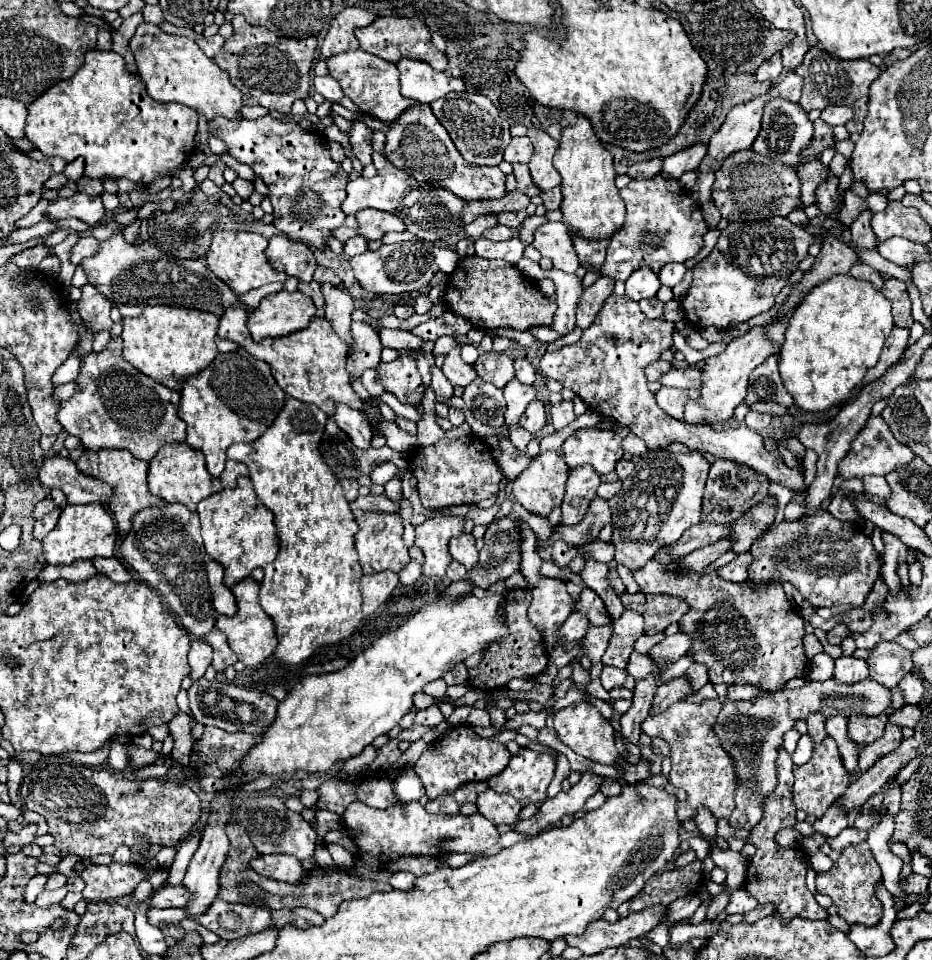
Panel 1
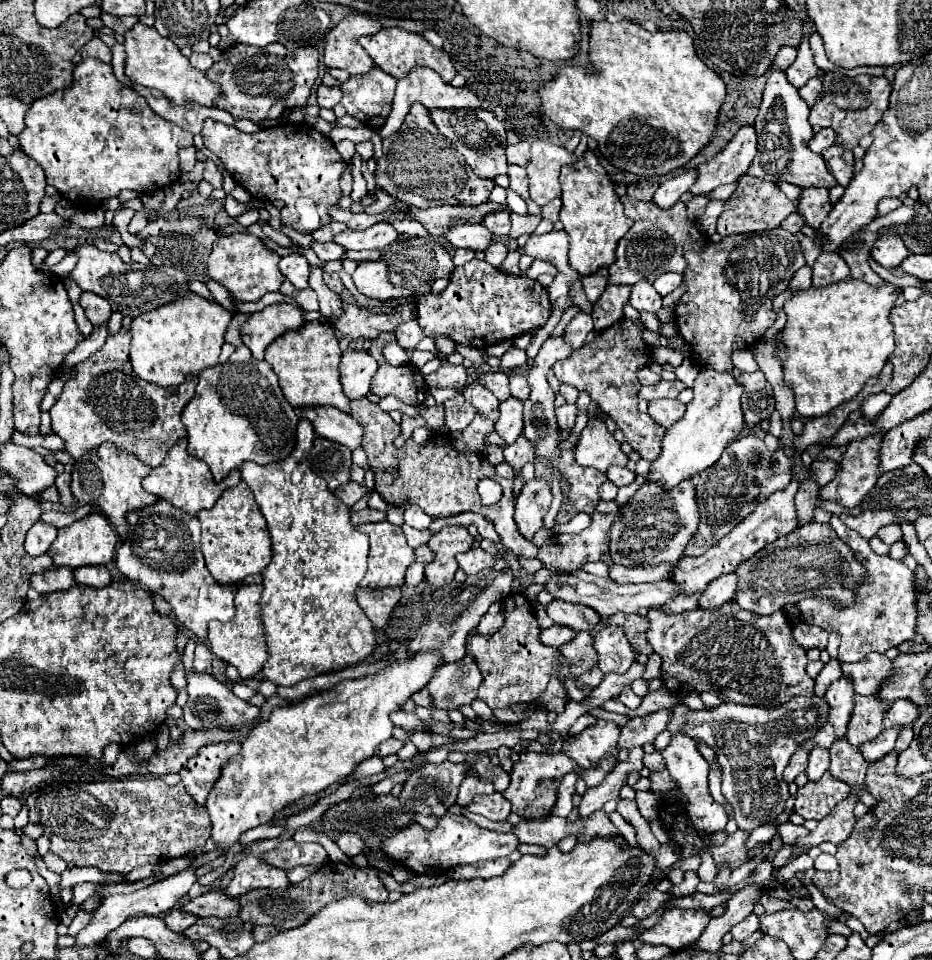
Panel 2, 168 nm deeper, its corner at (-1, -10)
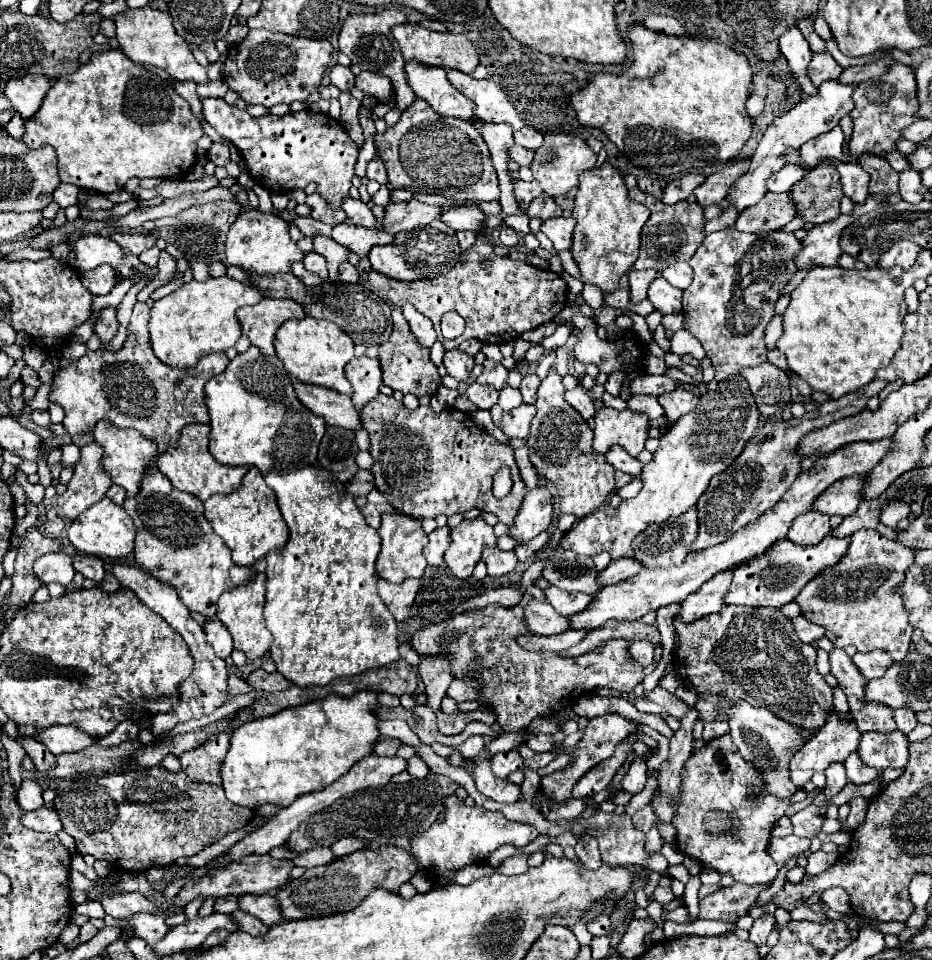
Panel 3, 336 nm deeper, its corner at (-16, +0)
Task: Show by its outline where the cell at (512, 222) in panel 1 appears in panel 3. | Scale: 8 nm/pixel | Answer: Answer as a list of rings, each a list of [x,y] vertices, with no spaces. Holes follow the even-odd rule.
[[[540,194],[538,198],[534,198],[526,210],[526,214],[530,218],[542,218],[542,220],[548,220],[548,218],[554,218],[554,216],[562,216],[562,208],[554,202],[552,196],[548,194]]]

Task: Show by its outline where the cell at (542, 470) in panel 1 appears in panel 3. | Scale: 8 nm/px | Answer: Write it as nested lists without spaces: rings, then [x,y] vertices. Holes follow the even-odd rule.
[[[536,486],[524,496],[524,502],[516,514],[516,524],[510,526],[508,536],[526,542],[544,532],[552,522],[552,494],[546,486]]]

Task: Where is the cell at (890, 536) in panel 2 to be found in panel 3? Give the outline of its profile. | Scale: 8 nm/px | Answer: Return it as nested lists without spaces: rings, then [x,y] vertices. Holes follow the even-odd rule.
[[[900,500],[886,502],[884,508],[880,510],[880,522],[890,528],[896,528],[902,518],[908,518],[908,514],[910,514],[910,506],[906,502],[900,502]]]

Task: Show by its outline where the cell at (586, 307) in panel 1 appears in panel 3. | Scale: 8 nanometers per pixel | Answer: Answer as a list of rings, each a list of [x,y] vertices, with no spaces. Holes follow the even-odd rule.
[[[632,270],[628,276],[630,276],[630,298],[632,302],[640,302],[646,298],[646,290],[658,274],[656,270]]]

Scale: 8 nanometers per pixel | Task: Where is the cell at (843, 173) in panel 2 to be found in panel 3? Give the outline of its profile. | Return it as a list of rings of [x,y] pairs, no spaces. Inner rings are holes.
[[[862,154],[860,166],[870,174],[870,192],[898,194],[898,172],[878,156]]]

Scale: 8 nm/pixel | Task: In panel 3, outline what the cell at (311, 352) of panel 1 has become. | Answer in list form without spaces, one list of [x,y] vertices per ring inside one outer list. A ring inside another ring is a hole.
[[[288,320],[280,326],[274,336],[276,356],[282,360],[288,374],[304,384],[316,384],[324,388],[332,388],[340,394],[352,394],[352,386],[344,376],[344,366],[354,358],[354,342],[342,332],[334,322],[328,320]]]

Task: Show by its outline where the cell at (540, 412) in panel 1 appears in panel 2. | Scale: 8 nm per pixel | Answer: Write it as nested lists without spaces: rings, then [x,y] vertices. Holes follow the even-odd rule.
[[[521,434],[519,440],[511,446],[505,446],[505,460],[515,468],[519,470],[525,462],[533,462],[535,460],[535,452],[533,452],[533,444],[529,444],[529,440]]]

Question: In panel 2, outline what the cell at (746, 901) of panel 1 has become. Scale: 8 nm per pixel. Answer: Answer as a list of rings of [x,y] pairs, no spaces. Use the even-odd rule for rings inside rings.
[[[749,914],[745,920],[737,922],[731,928],[731,934],[733,934],[735,940],[745,940],[745,938],[749,938],[757,930],[757,926],[759,926],[759,918],[755,914]]]

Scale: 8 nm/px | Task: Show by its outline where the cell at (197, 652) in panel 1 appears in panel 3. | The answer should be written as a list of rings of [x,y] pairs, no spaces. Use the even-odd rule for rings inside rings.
[[[218,618],[208,620],[202,628],[204,628],[204,634],[206,634],[206,642],[214,648],[216,656],[220,656],[220,658],[226,660],[230,656],[230,652],[234,650],[232,636],[230,636],[228,628]]]

